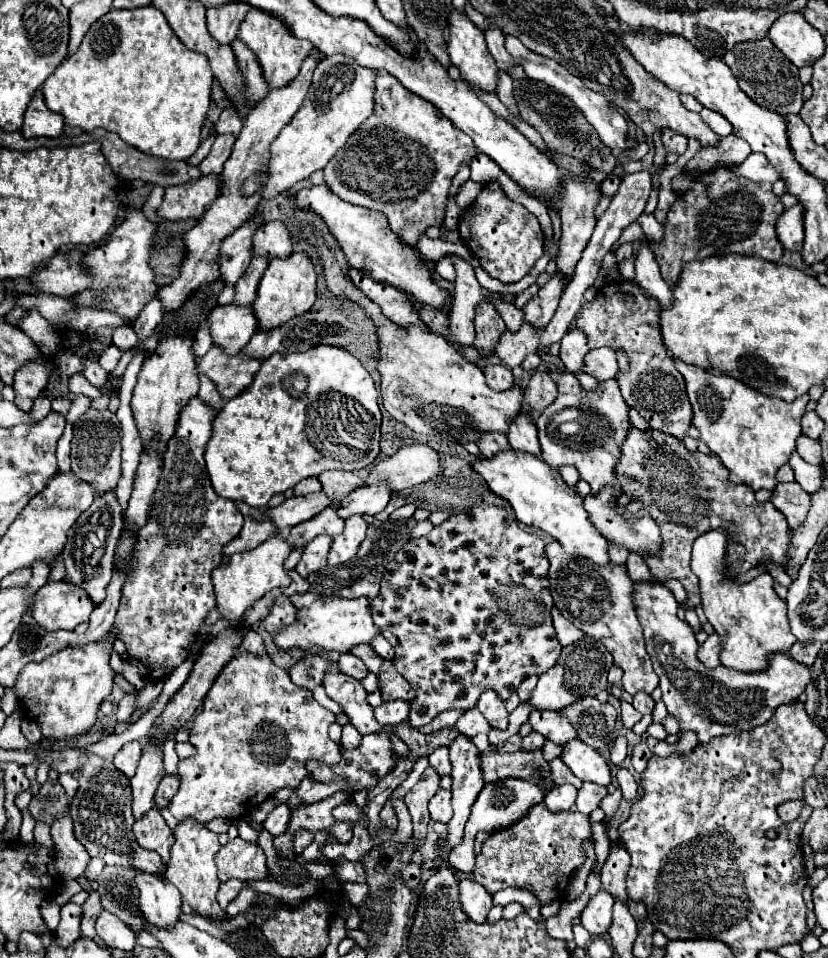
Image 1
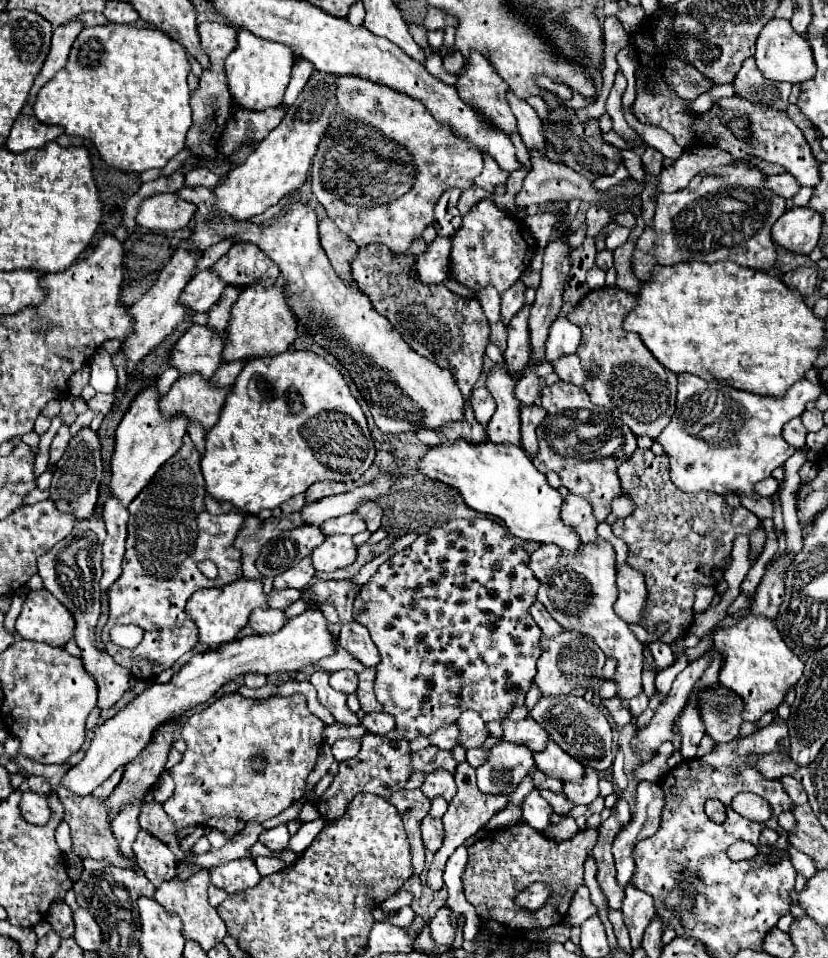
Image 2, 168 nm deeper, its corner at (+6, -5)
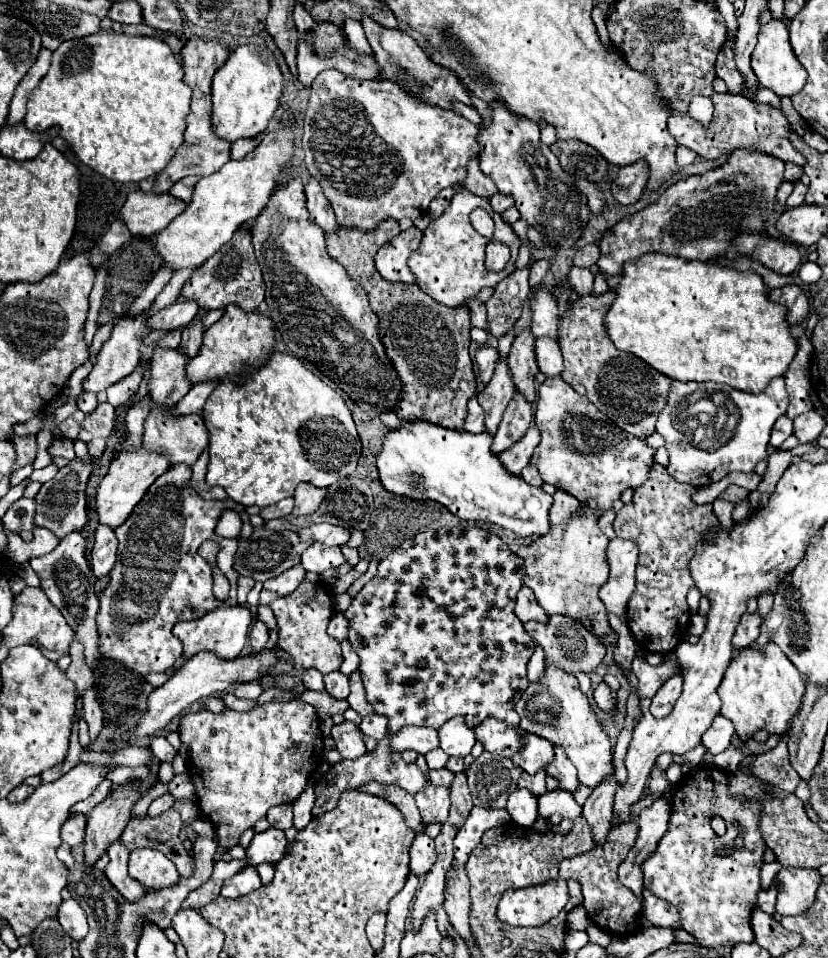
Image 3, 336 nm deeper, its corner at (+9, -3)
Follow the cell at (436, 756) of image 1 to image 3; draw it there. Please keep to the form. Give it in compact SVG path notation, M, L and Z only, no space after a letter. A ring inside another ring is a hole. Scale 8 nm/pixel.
M427 785L423 793L415 795L419 813L421 813L421 825L427 827L431 823L445 823L449 813L449 789L435 789Z

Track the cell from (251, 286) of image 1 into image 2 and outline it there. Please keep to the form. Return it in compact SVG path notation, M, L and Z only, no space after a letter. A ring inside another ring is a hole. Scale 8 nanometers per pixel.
M226 287L224 293L222 293L222 297L218 299L218 303L210 309L208 325L214 327L214 331L224 331L228 327L232 305L238 299L240 293L242 293L242 287Z

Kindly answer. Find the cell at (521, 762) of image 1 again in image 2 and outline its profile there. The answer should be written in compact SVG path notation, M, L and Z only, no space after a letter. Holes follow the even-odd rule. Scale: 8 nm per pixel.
M466 761L458 765L458 773L454 773L454 779L456 779L456 785L458 785L458 793L450 801L448 811L442 817L442 821L444 821L444 843L438 849L438 853L434 855L434 859L432 859L430 867L428 867L428 873L426 873L426 885L432 891L436 891L436 889L440 889L444 885L442 871L444 871L444 865L446 865L448 857L456 851L456 847L460 847L468 837L472 837L474 833L478 833L480 829L484 829L484 825L488 823L488 819L496 811L500 811L500 807L504 807L508 803L508 795L488 795L488 793L480 791L478 785L476 785L476 769L470 767L470 763L466 763Z

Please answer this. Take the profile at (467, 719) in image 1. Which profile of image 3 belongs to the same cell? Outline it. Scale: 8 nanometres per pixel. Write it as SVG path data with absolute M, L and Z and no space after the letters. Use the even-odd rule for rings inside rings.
M403 727L393 733L389 739L389 749L395 753L403 753L405 749L413 749L421 755L435 749L439 745L439 733L427 727Z

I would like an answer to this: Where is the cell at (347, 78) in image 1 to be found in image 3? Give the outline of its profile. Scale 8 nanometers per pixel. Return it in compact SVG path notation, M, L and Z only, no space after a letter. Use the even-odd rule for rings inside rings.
M281 129L265 135L255 151L245 159L227 161L227 165L223 165L217 173L199 179L187 209L175 217L165 231L155 235L155 251L163 259L161 267L169 267L175 273L179 269L195 269L203 265L243 223L255 219L267 205L283 165L293 157L293 135L293 129Z

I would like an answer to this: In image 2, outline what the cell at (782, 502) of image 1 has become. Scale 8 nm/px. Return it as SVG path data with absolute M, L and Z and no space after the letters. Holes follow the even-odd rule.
M740 495L742 505L746 505L758 519L772 519L774 517L774 499L772 497L760 497L760 499L746 499Z

